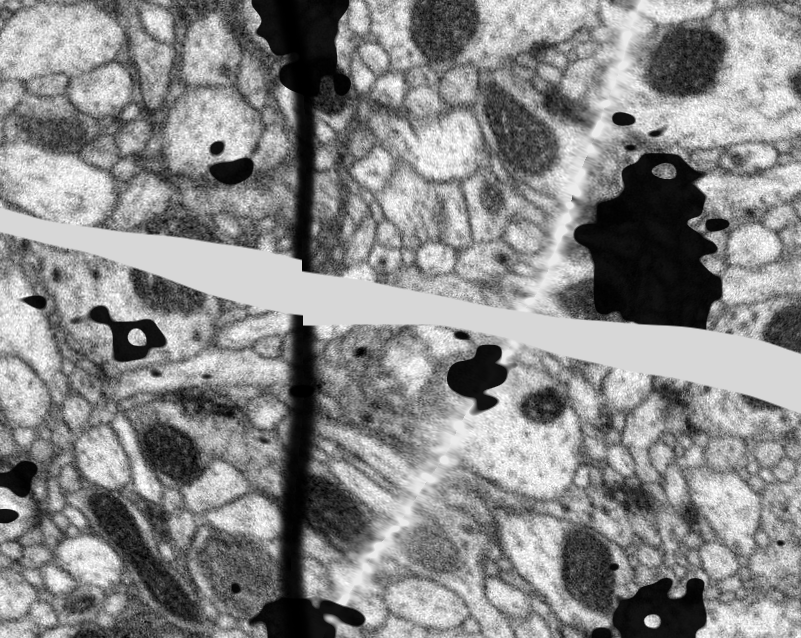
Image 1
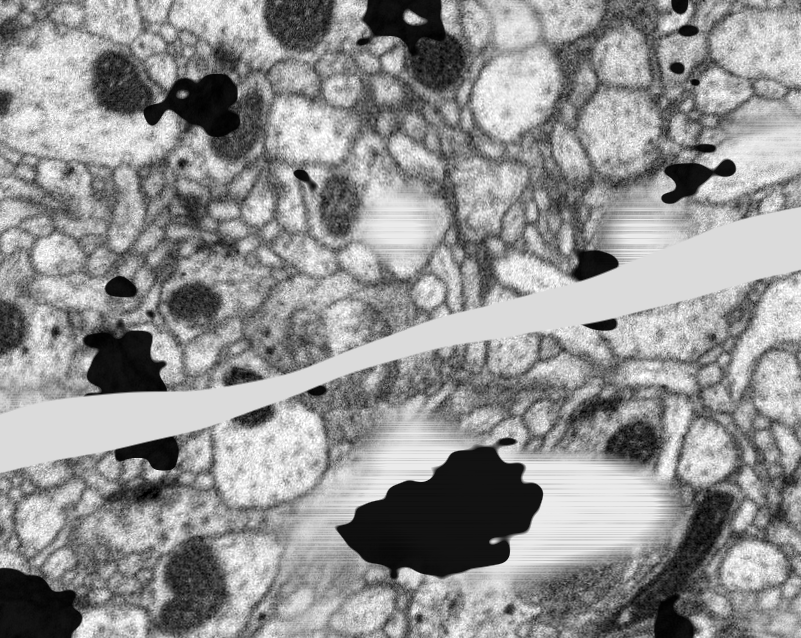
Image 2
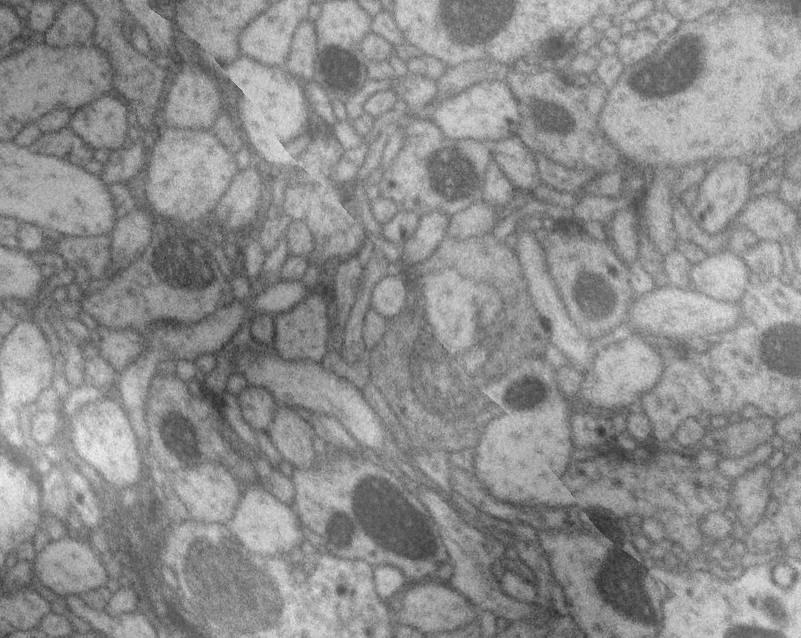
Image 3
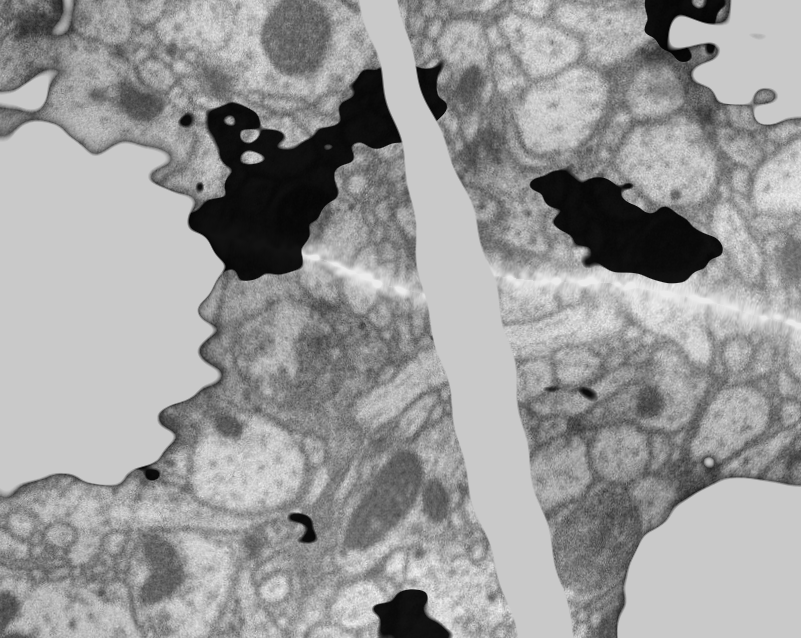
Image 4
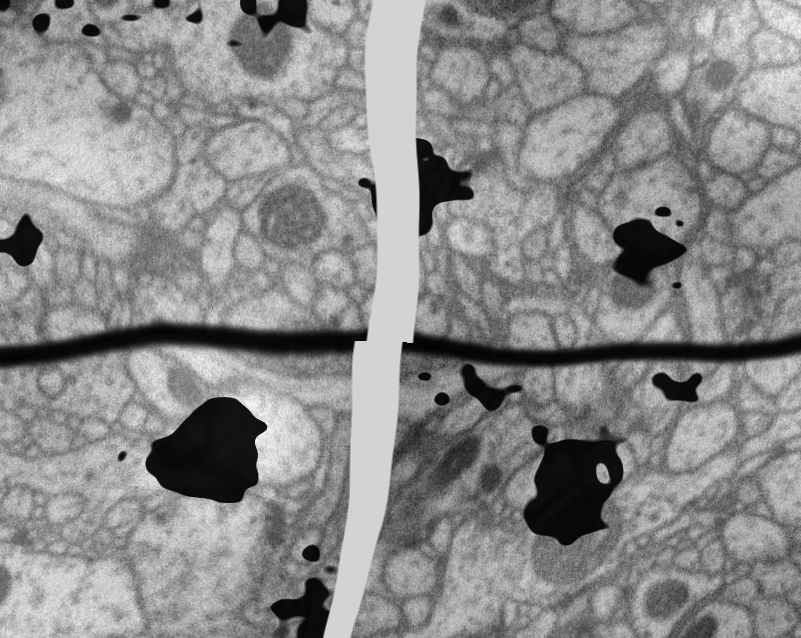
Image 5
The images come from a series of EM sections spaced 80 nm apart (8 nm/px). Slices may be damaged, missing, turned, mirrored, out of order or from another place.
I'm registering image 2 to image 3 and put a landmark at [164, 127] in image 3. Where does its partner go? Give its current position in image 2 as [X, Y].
[654, 97]

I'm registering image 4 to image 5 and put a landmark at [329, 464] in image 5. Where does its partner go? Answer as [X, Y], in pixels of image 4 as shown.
[313, 498]

